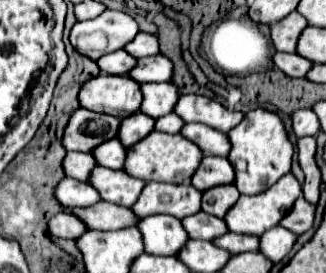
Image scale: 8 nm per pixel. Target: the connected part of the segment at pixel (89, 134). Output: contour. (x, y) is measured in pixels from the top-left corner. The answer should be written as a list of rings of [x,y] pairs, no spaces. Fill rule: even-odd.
[[[78,109],[64,131],[64,147],[68,151],[94,151],[108,139],[114,139],[120,129],[120,119],[106,113]]]

